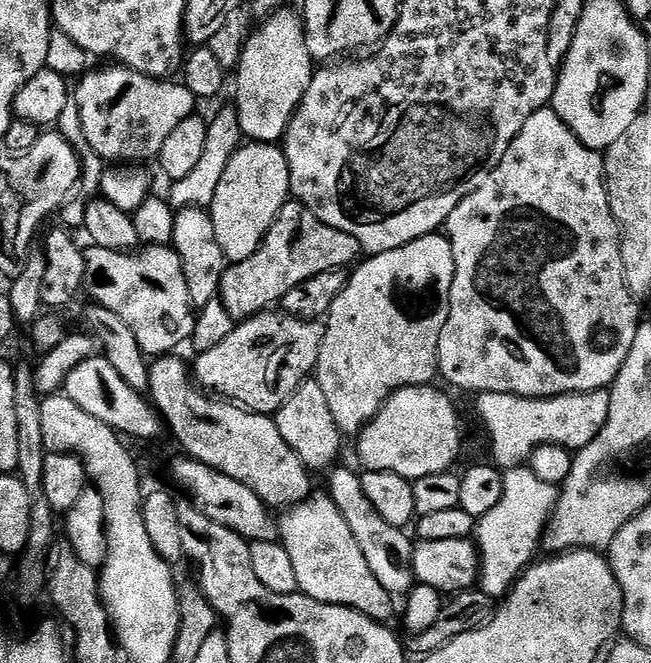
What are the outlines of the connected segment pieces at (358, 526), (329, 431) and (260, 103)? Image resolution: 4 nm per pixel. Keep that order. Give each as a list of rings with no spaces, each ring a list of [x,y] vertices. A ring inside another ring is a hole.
[[[336,466],[331,469],[327,477],[328,487],[326,492],[331,496],[334,506],[341,511],[342,518],[346,520],[346,525],[353,531],[353,538],[357,540],[365,556],[370,571],[374,578],[385,587],[396,598],[403,597],[414,587],[414,577],[412,575],[412,549],[413,541],[408,541],[408,532],[403,528],[395,528],[386,523],[382,514],[370,506],[366,494],[362,490],[362,482],[359,475],[348,468]]]
[[[309,378],[300,384],[298,390],[294,390],[294,394],[290,394],[290,398],[286,398],[286,402],[274,413],[274,419],[278,434],[282,434],[286,446],[290,446],[290,450],[302,458],[309,473],[327,473],[339,461],[336,459],[340,456],[340,447],[346,436],[340,431],[338,422],[334,422],[334,413],[326,402],[326,393],[316,379]]]
[[[299,11],[273,12],[248,37],[236,76],[234,107],[240,131],[249,141],[276,144],[283,141],[288,123],[294,118],[312,81],[314,61],[306,46],[304,22]]]

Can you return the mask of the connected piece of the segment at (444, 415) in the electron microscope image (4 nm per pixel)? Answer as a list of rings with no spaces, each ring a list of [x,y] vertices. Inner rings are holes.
[[[420,384],[417,388],[399,388],[392,396],[384,403],[378,410],[378,414],[372,419],[372,421],[364,425],[363,430],[358,433],[358,439],[360,440],[356,444],[356,456],[360,459],[360,468],[366,472],[393,472],[398,474],[402,478],[411,480],[413,482],[426,478],[430,474],[442,474],[449,471],[453,467],[452,463],[460,456],[460,447],[464,444],[464,432],[460,429],[460,416],[456,413],[456,408],[452,405],[452,400],[448,396],[443,396],[442,393],[436,389],[436,386],[429,386],[426,384]]]

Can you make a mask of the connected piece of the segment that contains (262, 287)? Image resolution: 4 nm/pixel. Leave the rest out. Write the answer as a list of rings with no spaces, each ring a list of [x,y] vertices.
[[[287,202],[264,236],[260,249],[245,261],[225,268],[218,299],[226,306],[232,321],[248,320],[280,302],[299,283],[327,271],[347,269],[348,264],[355,265],[356,255],[361,252],[359,242],[350,238],[350,234],[326,226],[304,204]]]

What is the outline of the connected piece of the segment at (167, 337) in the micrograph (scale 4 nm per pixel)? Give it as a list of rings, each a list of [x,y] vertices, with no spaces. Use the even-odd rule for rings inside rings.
[[[96,245],[88,248],[83,251],[88,270],[85,293],[88,292],[95,305],[110,310],[125,322],[147,357],[159,358],[169,355],[181,341],[192,338],[196,316],[186,285],[184,264],[174,248],[169,245],[147,245],[131,253],[106,250]]]

